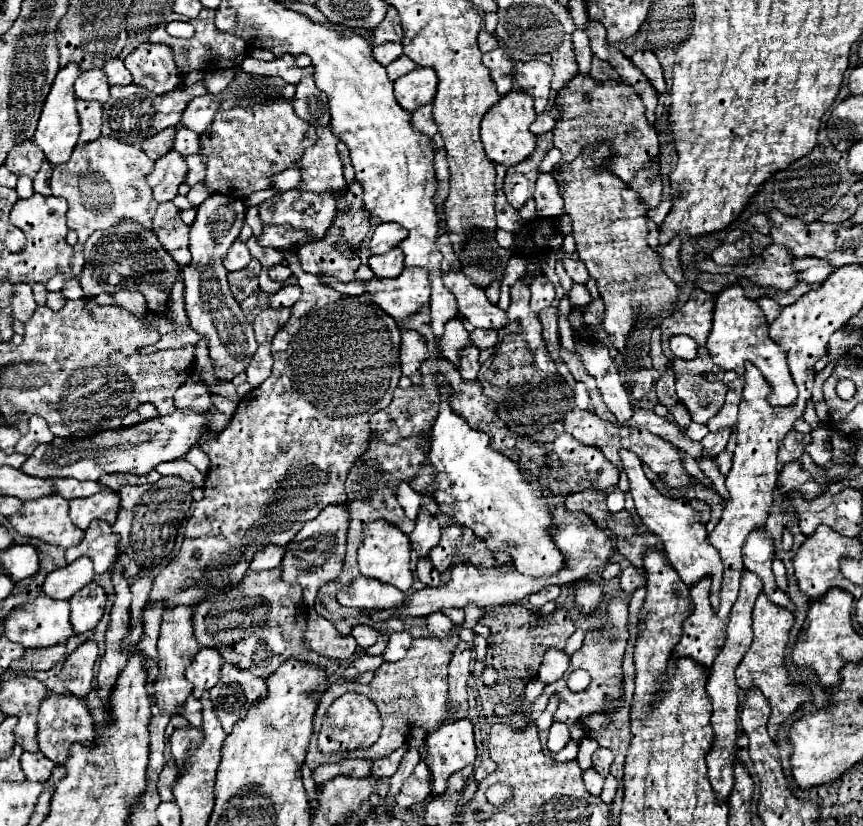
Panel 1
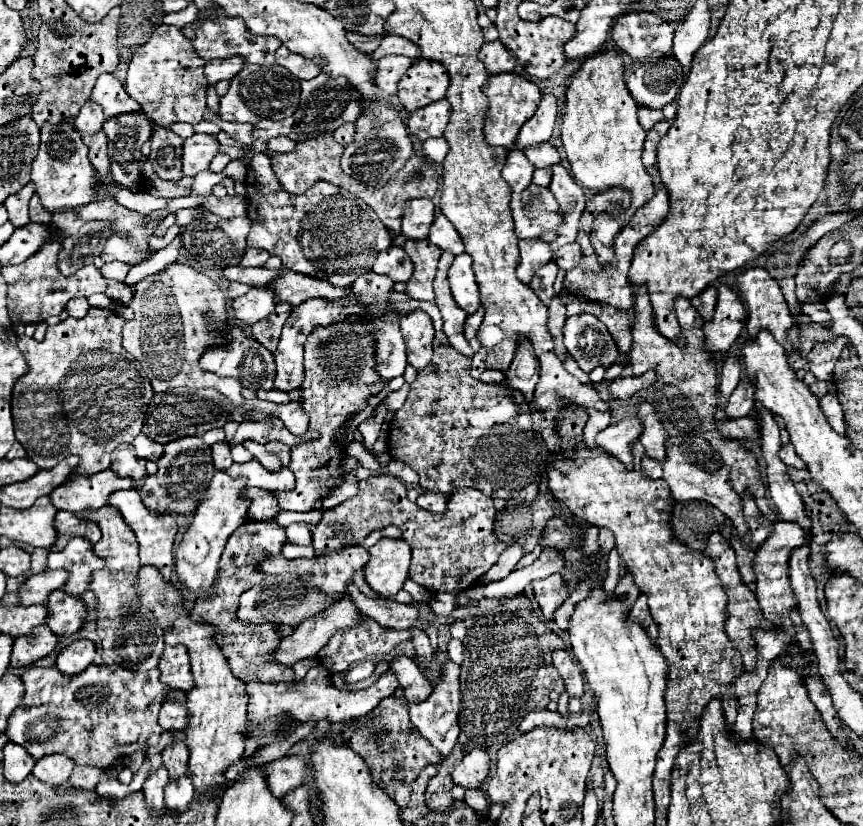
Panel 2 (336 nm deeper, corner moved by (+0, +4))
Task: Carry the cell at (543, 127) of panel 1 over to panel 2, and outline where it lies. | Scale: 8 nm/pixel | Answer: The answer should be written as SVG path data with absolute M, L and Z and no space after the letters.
M546 142L546 144L538 144L538 146L530 146L524 150L526 158L536 166L536 168L550 168L550 166L556 166L562 162L558 150Z

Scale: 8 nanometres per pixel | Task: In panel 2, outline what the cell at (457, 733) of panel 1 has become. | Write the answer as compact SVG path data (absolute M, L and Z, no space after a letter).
M474 748L464 756L464 760L454 768L452 778L454 784L462 788L480 788L490 772L490 758L488 752L482 748Z

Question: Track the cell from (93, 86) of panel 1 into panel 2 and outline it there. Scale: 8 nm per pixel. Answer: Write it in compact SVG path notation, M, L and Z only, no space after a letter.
M88 100L82 108L80 108L80 114L76 116L74 120L74 128L80 132L80 134L94 134L98 130L102 130L102 124L104 124L104 114L102 114L102 108L98 108L98 104L94 104L92 100Z

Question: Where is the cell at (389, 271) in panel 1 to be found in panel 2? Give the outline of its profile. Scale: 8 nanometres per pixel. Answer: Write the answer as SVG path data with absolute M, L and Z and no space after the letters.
M388 248L386 252L380 252L380 256L374 262L372 268L376 274L384 274L388 278L392 278L394 282L406 282L412 276L412 260L406 256L404 248Z

